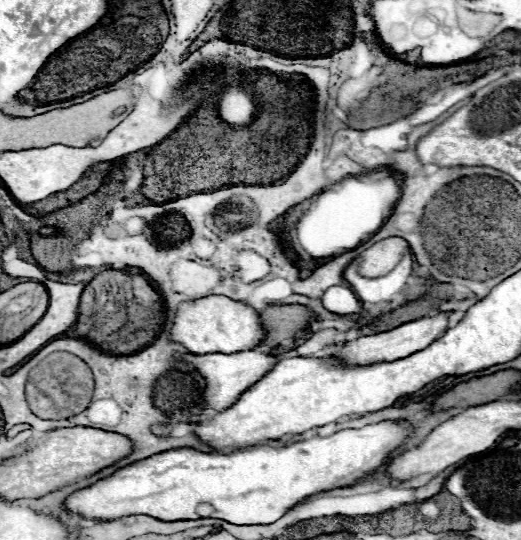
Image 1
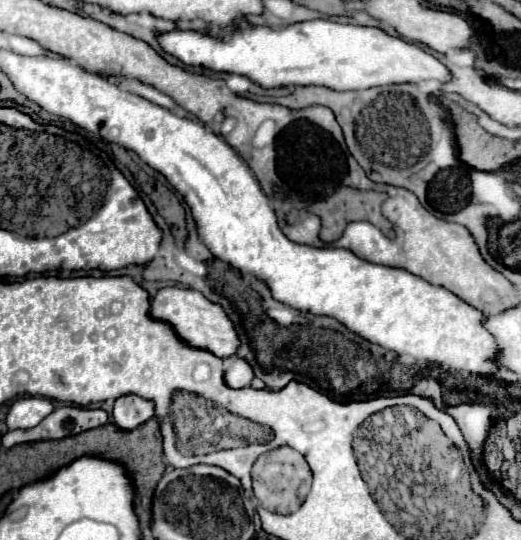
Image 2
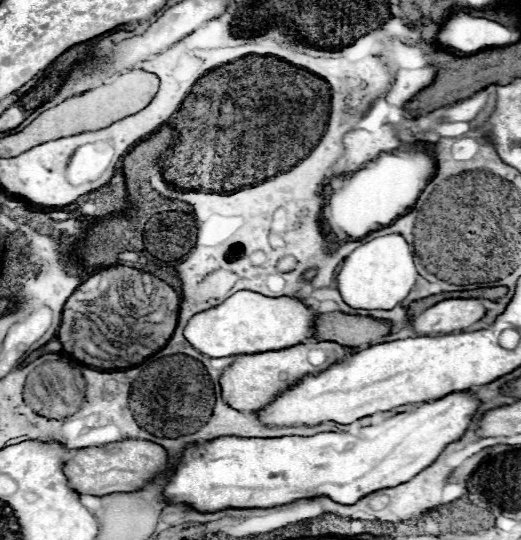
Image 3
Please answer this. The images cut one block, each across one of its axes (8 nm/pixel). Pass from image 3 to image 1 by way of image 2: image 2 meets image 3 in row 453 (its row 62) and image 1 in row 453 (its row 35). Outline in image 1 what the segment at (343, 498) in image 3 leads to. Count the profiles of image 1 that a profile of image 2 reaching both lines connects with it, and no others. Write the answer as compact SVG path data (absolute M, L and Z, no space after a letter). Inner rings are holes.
M406 420L398 422L380 422L370 424L360 430L340 430L326 438L312 438L304 442L296 442L284 448L272 446L248 446L242 450L234 450L230 454L206 454L192 448L178 448L168 450L162 454L154 454L150 458L138 460L128 464L108 478L102 478L82 490L72 492L66 502L64 510L68 516L82 516L90 520L118 520L124 516L144 514L164 522L174 520L198 520L198 518L222 518L232 524L272 524L280 516L286 514L294 504L302 502L304 498L332 488L350 486L364 476L376 472L386 460L392 450L396 450L406 434L410 424Z

